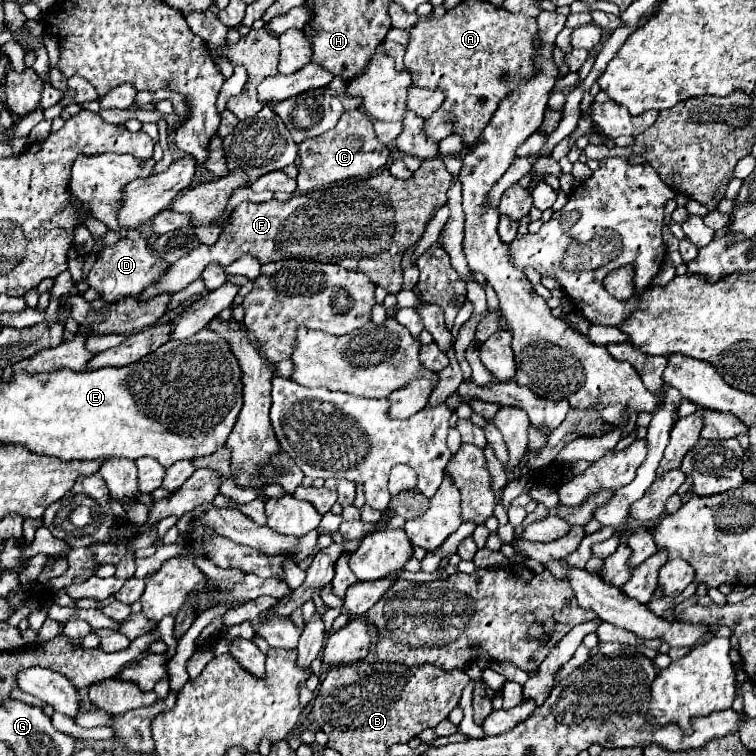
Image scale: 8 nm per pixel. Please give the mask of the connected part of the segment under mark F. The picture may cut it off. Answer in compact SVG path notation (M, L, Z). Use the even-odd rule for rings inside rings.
M435 156L423 160L411 180L399 180L385 168L363 180L347 180L325 190L291 196L287 202L243 202L233 210L225 232L213 246L197 246L191 250L169 268L159 284L149 286L139 298L145 300L161 292L179 292L197 280L207 264L217 262L227 266L245 254L251 254L261 264L285 258L333 262L347 270L363 272L373 284L385 288L389 294L397 294L403 284L401 258L423 236L431 214L445 206L451 184L453 176L447 172L443 158Z

